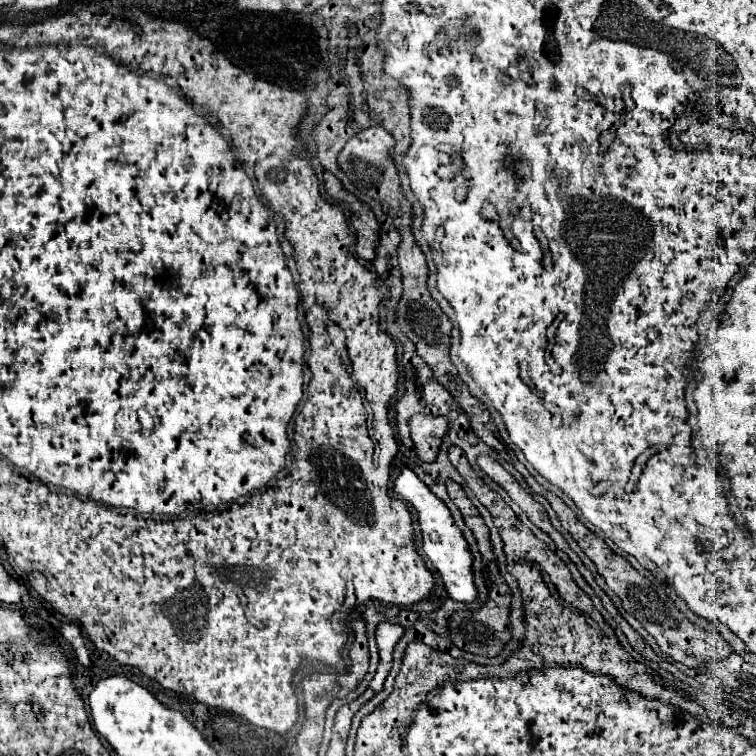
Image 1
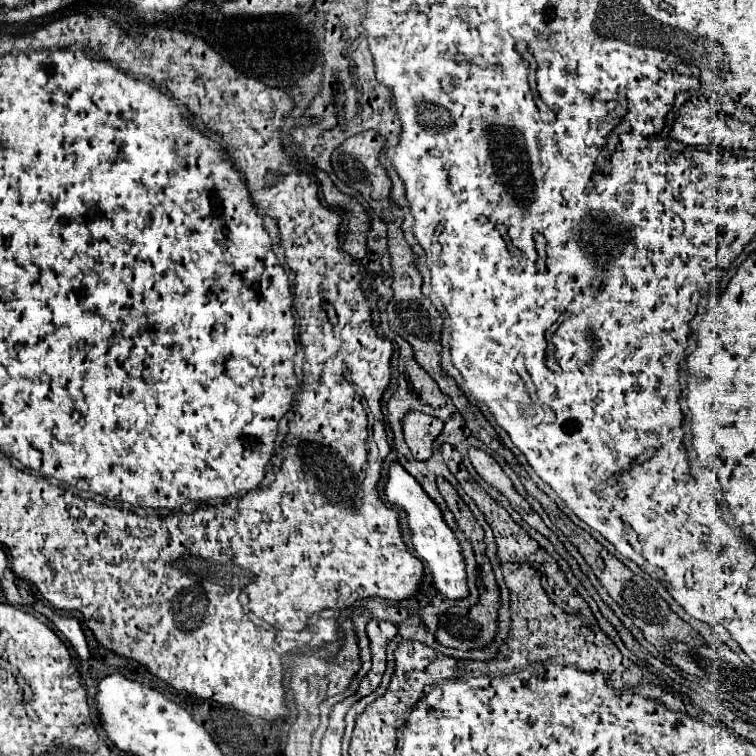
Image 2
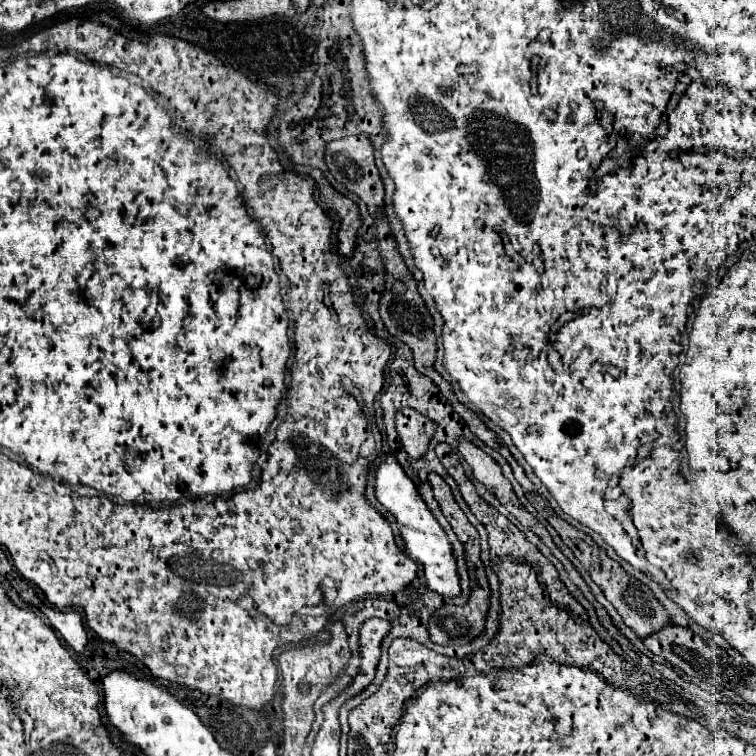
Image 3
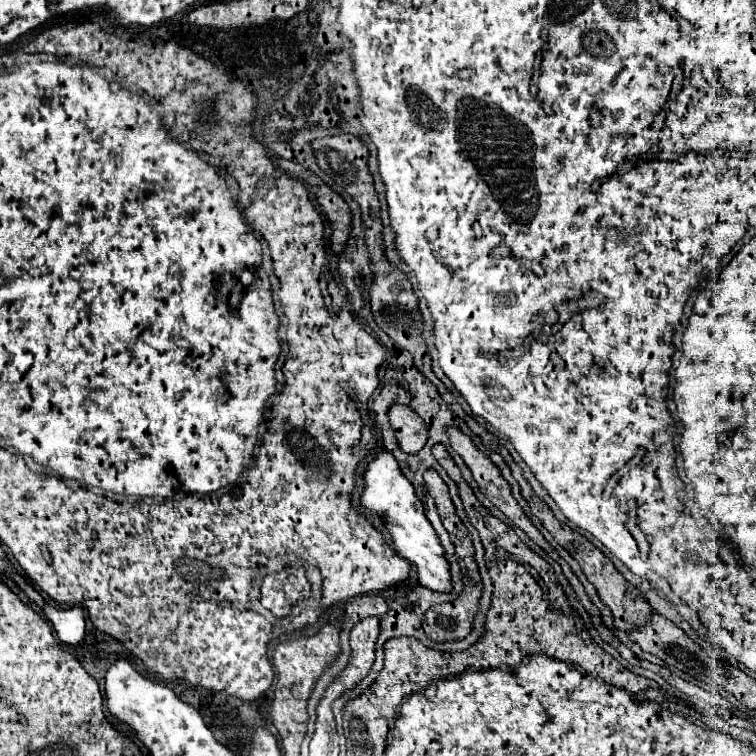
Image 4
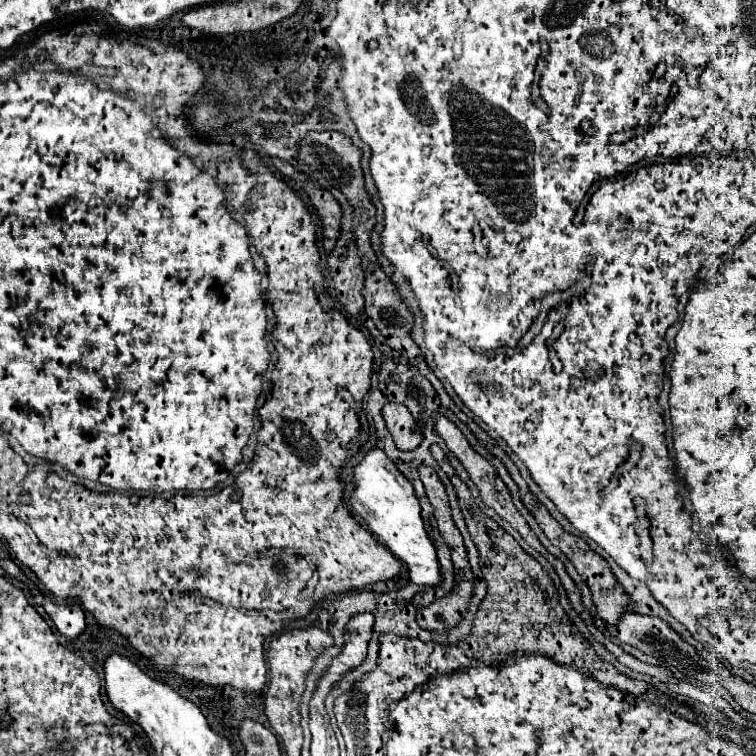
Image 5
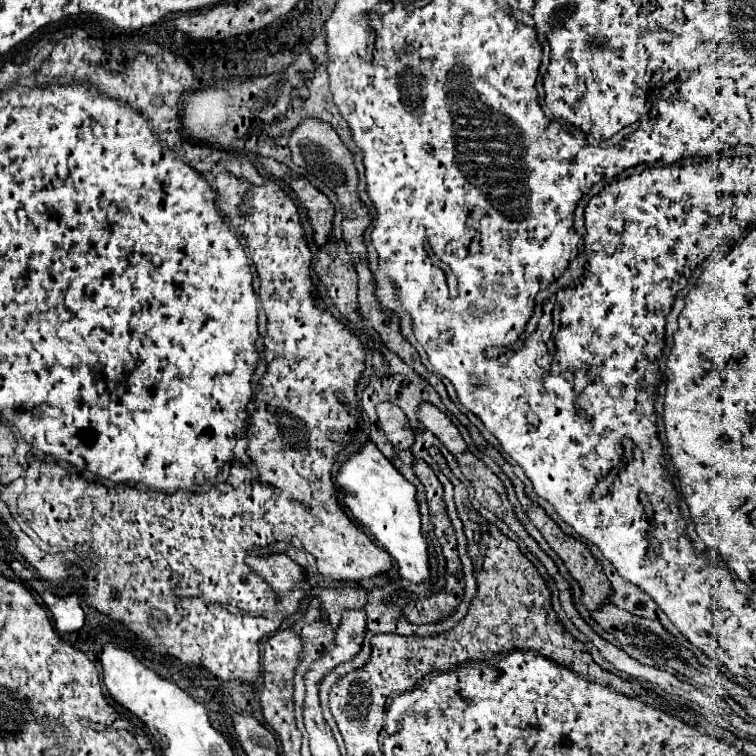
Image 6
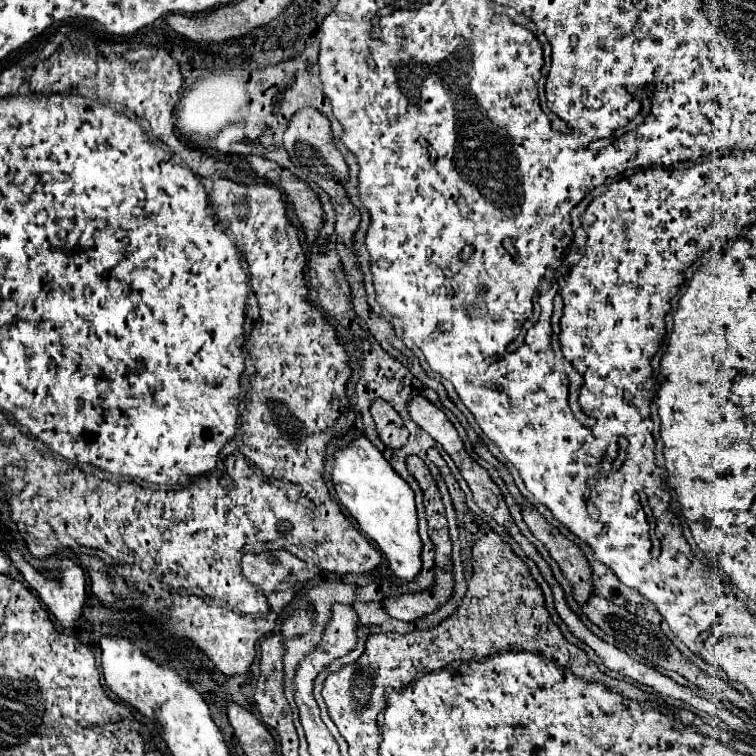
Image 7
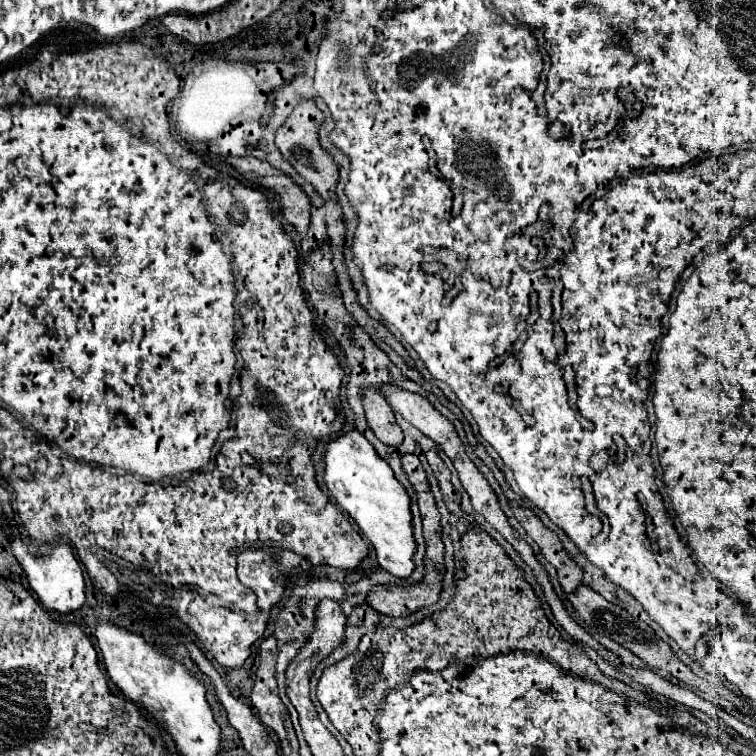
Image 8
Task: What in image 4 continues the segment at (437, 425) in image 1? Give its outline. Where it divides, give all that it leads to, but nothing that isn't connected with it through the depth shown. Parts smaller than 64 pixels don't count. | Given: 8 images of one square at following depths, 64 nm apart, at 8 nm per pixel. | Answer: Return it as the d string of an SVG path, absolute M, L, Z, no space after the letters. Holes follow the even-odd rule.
M394 404L388 410L388 420L390 420L390 426L396 434L400 448L406 454L416 454L426 444L426 438L428 438L426 426L418 418L418 414L414 414L408 406Z

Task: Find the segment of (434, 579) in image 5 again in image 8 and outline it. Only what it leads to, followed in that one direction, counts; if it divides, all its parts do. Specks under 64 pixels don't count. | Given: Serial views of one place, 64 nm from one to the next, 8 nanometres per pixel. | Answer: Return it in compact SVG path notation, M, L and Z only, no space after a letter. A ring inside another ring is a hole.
M350 430L326 444L324 478L328 496L336 500L336 504L358 524L364 538L374 546L380 568L400 578L410 576L414 570L412 554L416 550L412 538L410 496L396 480L388 462L376 454L374 446L360 436L358 430Z

